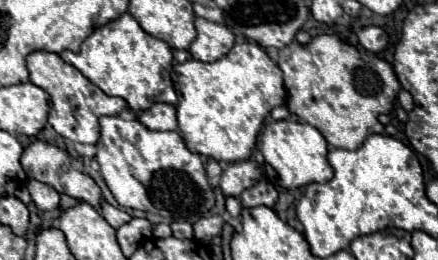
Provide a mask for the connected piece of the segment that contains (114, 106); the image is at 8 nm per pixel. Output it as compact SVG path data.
M47 50L31 52L27 56L27 68L29 68L29 80L51 96L53 106L49 112L49 124L55 128L57 134L61 134L71 142L95 144L99 140L99 118L117 116L127 106L123 98L107 96L101 88L89 82L75 66L63 62L63 58L55 52Z

